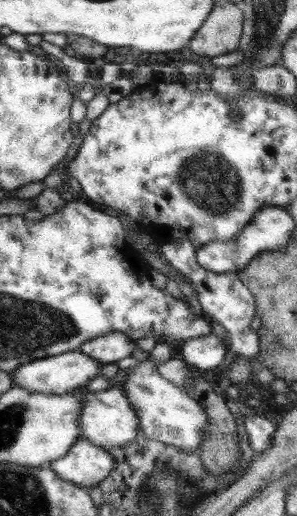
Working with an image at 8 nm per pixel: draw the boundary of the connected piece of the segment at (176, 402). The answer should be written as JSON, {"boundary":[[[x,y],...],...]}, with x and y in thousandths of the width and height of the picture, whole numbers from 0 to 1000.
{"boundary":[[[529,661],[502,688],[502,694],[465,700],[451,711],[428,713],[428,725],[397,750],[424,762],[438,791],[465,808],[481,847],[593,864],[636,878],[663,878],[687,849],[687,828],[700,822],[697,806],[663,777],[535,723],[529,709],[576,694],[569,671]]]}

